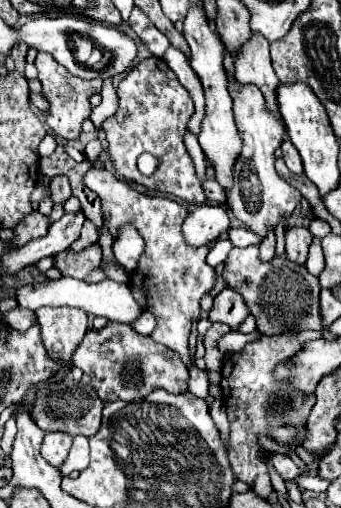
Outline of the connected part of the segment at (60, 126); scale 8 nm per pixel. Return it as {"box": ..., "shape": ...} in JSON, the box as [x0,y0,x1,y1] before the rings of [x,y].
{"box":[35,52,101,140],"shape":[[[39,52],[35,58],[35,66],[39,70],[39,82],[43,84],[43,96],[49,102],[49,110],[43,114],[45,116],[45,124],[59,136],[67,138],[67,140],[75,140],[81,134],[81,124],[85,118],[89,118],[91,114],[91,104],[89,98],[97,92],[101,92],[101,80],[81,80],[77,76],[73,76],[71,72],[67,72],[61,64],[55,62],[55,58],[51,58],[51,54],[43,54]]]}

